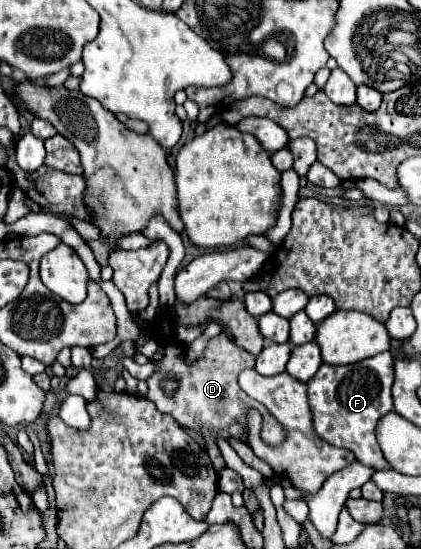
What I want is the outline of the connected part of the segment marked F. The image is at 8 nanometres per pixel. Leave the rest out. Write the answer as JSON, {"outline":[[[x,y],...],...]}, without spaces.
{"outline":[[[382,352],[348,366],[322,364],[314,378],[308,382],[308,404],[312,412],[314,432],[332,446],[354,452],[358,462],[374,470],[392,470],[376,442],[372,428],[372,420],[380,420],[380,416],[392,410],[392,364],[394,358],[390,356],[390,352]]]}

